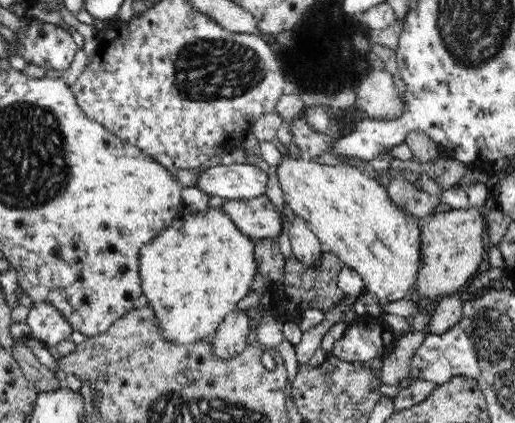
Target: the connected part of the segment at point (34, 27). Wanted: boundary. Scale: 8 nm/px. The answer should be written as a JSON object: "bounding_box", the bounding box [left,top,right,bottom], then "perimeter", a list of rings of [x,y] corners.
{"bounding_box":[19,20,78,70],"perimeter":[[[27,20],[28,27],[19,33],[23,59],[45,70],[66,70],[73,62],[78,48],[72,34],[62,27],[49,23],[37,24]]]}

